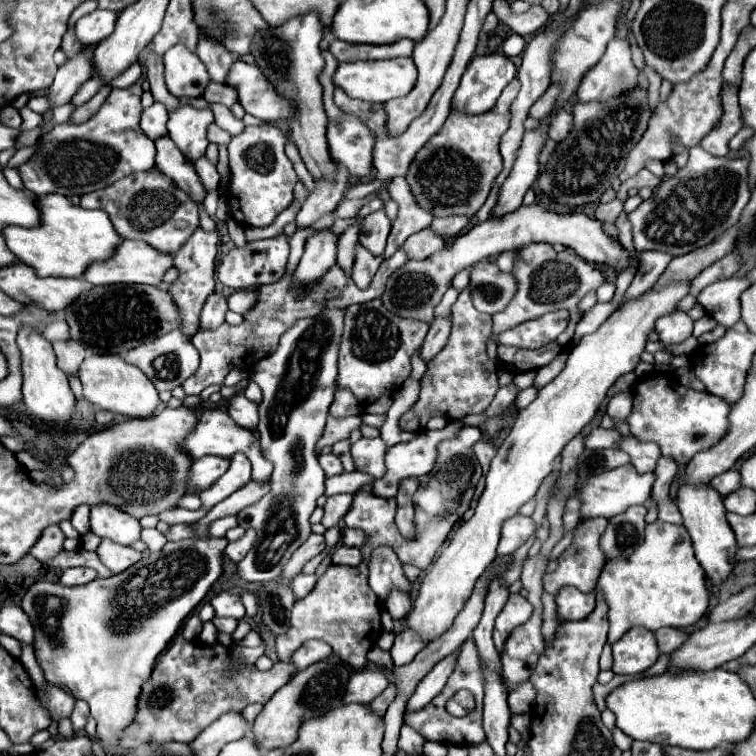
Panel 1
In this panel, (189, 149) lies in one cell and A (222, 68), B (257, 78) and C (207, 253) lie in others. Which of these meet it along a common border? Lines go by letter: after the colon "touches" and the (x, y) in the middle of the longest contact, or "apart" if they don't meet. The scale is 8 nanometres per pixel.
A: apart
B: apart
C: apart

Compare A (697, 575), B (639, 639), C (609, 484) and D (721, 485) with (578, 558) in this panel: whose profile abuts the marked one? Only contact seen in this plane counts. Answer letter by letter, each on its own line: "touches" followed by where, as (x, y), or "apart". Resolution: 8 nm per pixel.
A: touches (598, 576)
B: apart
C: touches (596, 516)
D: apart

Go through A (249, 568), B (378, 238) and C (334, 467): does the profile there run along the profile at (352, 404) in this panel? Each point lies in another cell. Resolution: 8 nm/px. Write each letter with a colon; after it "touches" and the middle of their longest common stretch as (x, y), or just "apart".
A: touches (331, 402)
B: apart
C: apart

